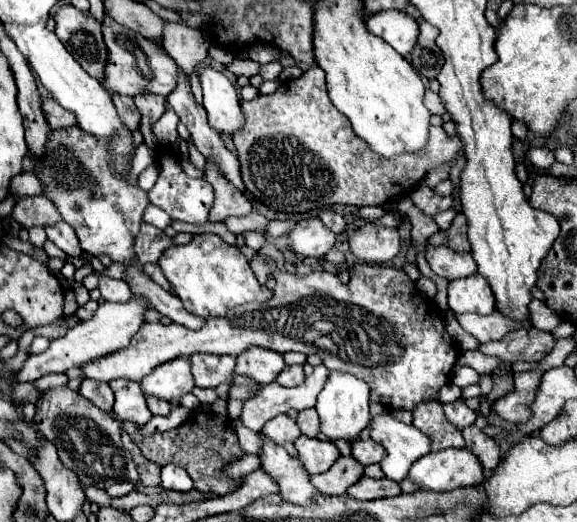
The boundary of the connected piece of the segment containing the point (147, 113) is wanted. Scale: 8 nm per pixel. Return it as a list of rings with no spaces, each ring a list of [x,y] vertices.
[[[136,95],[134,103],[138,107],[138,111],[142,113],[142,125],[140,125],[140,133],[144,137],[144,143],[148,147],[156,147],[156,137],[152,133],[152,125],[162,117],[162,113],[166,111],[166,99],[162,95]]]

